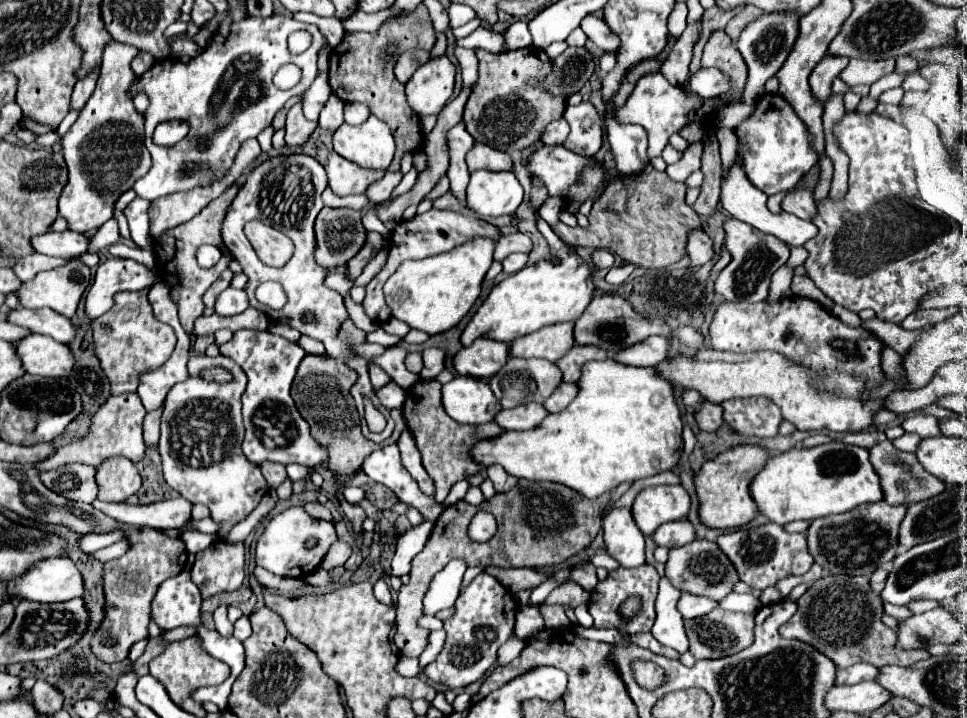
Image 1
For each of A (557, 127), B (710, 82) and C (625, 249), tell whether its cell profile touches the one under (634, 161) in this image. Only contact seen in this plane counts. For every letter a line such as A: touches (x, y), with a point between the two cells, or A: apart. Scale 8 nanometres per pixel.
A: apart
B: apart
C: touches (620, 171)

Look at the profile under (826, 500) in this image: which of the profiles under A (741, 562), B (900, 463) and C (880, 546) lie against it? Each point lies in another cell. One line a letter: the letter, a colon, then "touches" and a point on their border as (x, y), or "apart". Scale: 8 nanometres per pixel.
A: touches (777, 523)
B: touches (876, 473)
C: touches (846, 510)

